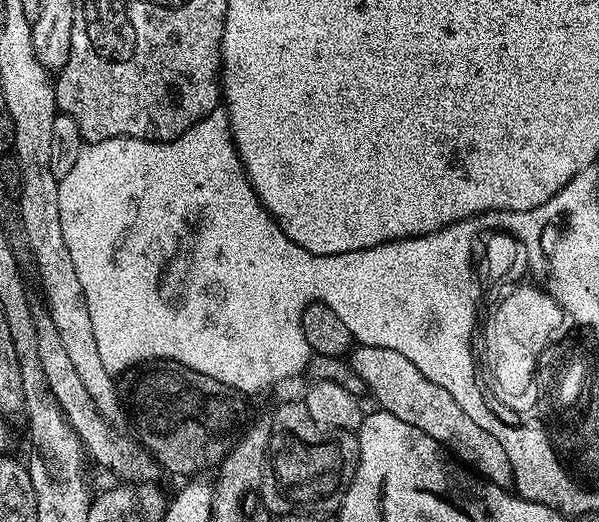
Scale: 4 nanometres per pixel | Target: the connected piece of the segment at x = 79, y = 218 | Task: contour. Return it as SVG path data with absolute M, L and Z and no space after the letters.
M217 106L213 112L206 114L206 118L190 126L190 130L186 130L177 140L157 142L115 136L85 143L74 166L70 166L70 170L59 177L58 209L61 214L62 236L66 240L70 257L74 260L74 268L82 284L82 294L89 308L90 320L93 322L98 351L108 372L119 374L127 368L135 369L145 362L176 360L182 366L198 370L198 374L206 374L241 394L260 392L271 384L280 384L283 380L288 380L307 369L308 361L312 359L314 353L306 342L306 334L302 334L302 314L308 304L319 302L330 306L330 310L334 310L334 314L338 314L338 318L342 318L342 322L348 324L353 341L357 345L369 344L382 346L386 350L398 350L398 354L410 358L410 362L414 362L414 366L418 366L418 370L430 382L444 387L454 401L462 406L462 410L471 421L482 426L484 430L496 428L498 421L489 414L488 408L484 408L480 392L476 392L476 384L472 379L472 359L468 357L468 331L472 329L472 300L476 300L476 284L472 284L472 244L476 236L480 236L480 231L494 225L496 216L493 212L483 212L480 216L459 220L425 236L391 240L385 244L370 246L366 250L354 250L346 254L315 256L302 250L302 246L290 242L290 238L284 236L284 231L280 229L278 222L265 210L263 202L256 197L248 175L244 173L240 155L236 152L236 144L232 141L228 109L223 106Z

